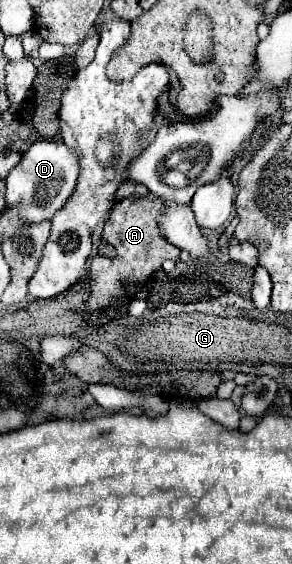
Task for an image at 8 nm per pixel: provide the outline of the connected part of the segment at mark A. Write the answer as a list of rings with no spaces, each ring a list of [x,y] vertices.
[[[147,193],[143,197],[129,197],[123,201],[117,201],[105,221],[103,227],[103,241],[113,245],[117,249],[117,255],[113,258],[95,255],[91,257],[91,267],[87,273],[87,281],[91,287],[89,299],[83,307],[85,315],[91,315],[91,311],[109,309],[115,303],[129,301],[137,292],[137,285],[145,284],[155,271],[161,269],[161,263],[165,259],[179,259],[179,249],[171,245],[169,241],[163,241],[159,233],[157,217],[165,211],[163,201],[155,197],[153,193]]]

